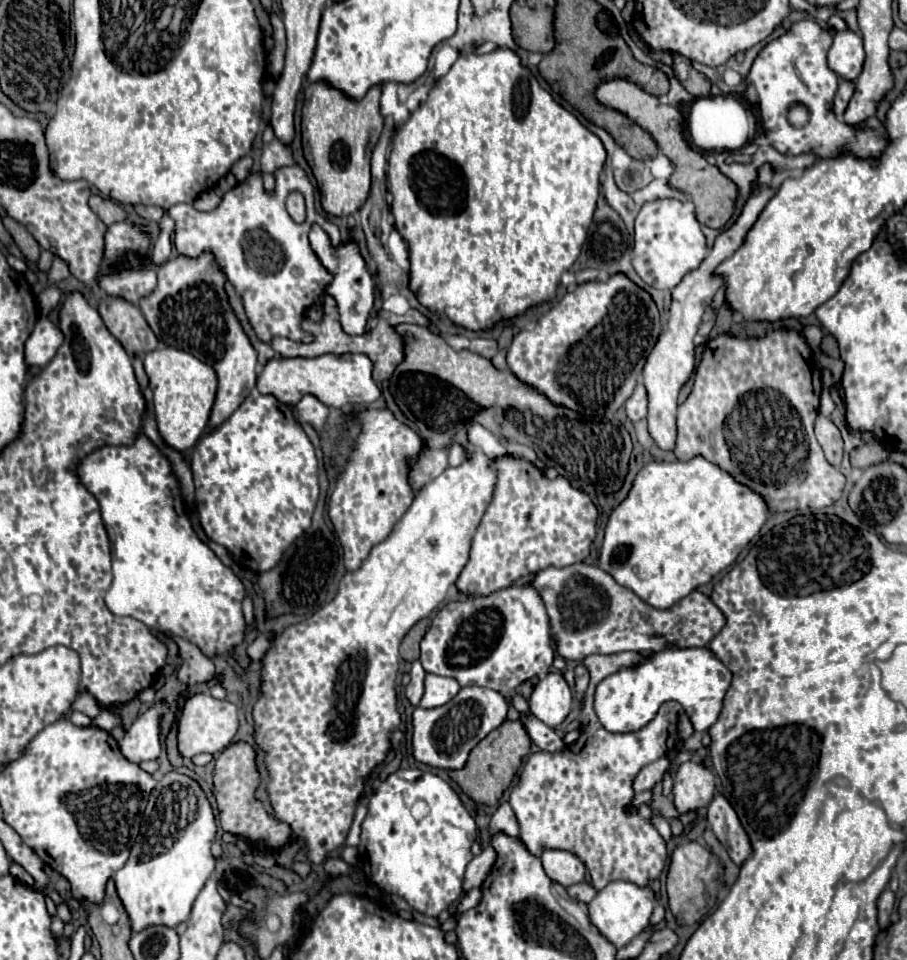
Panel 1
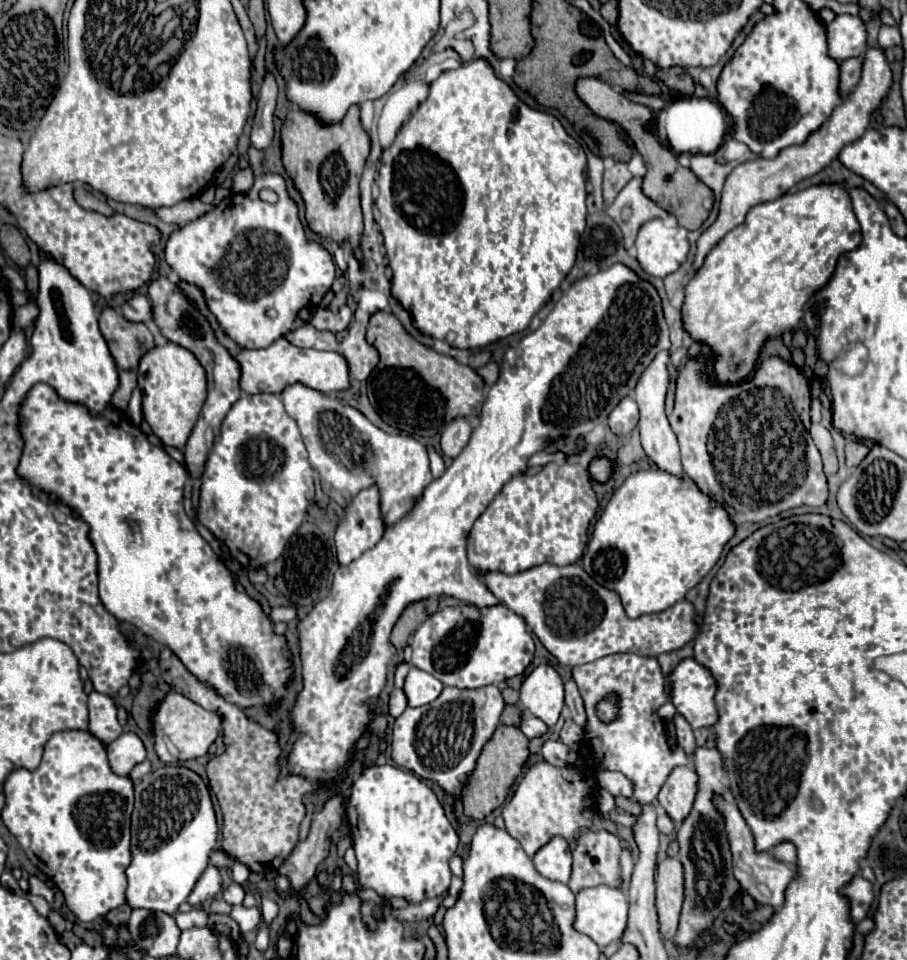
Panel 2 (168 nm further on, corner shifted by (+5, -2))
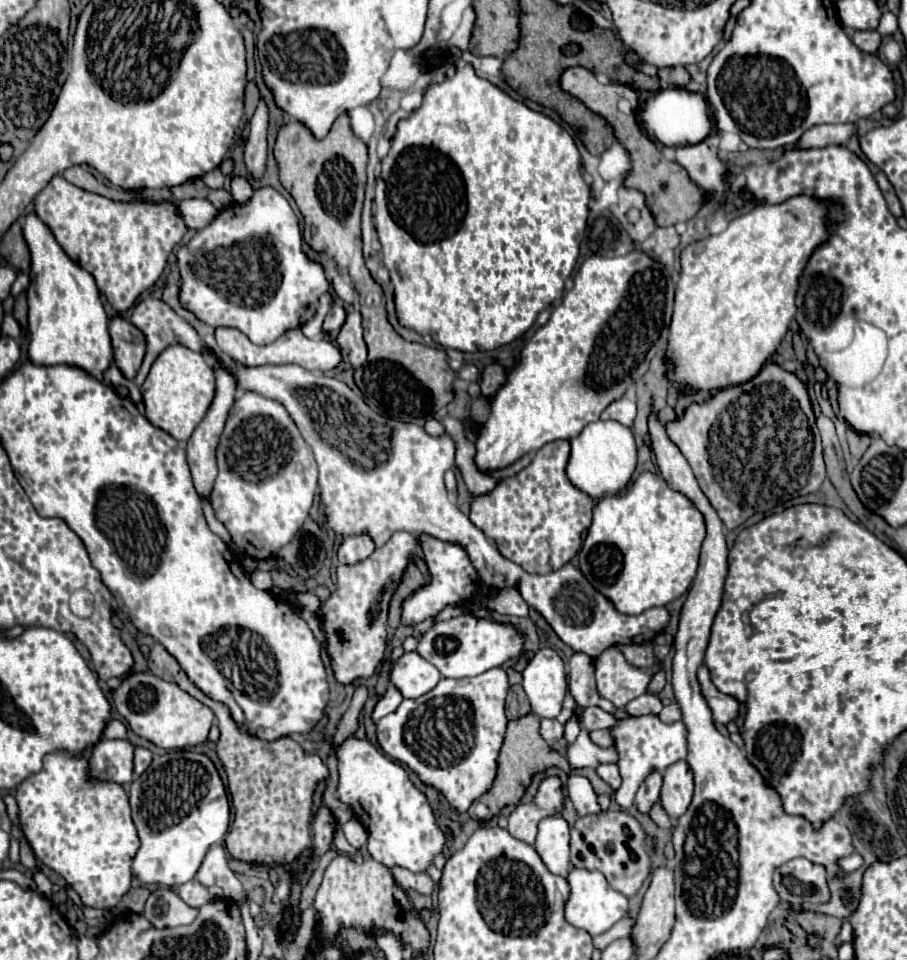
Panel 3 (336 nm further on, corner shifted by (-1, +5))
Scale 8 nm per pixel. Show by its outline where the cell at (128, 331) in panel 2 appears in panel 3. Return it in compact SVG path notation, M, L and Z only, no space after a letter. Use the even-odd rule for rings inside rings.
M114 317L110 321L110 337L114 349L114 365L128 381L132 381L142 365L142 357L146 351L144 335L126 319Z

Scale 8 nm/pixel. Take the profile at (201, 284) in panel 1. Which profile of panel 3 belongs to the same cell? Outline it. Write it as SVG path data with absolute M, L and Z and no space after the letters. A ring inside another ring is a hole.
M214 365L216 369L216 397L214 397L214 403L212 407L208 409L206 417L200 421L200 425L194 429L188 445L186 445L186 459L188 459L188 465L190 465L190 473L192 473L192 479L194 479L194 487L196 487L196 493L200 497L210 497L210 491L212 491L212 485L214 485L214 479L216 479L216 445L218 445L218 439L224 431L224 423L226 423L226 417L228 417L228 411L234 403L234 393L236 393L236 379L232 373L228 373L226 369L222 369L220 365Z

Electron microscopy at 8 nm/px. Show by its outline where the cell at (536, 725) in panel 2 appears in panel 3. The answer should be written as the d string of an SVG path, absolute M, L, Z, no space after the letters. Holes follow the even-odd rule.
M540 719L542 727L540 727L540 733L542 737L548 741L548 743L554 743L558 739L562 739L564 735L564 725L560 725L556 719Z

